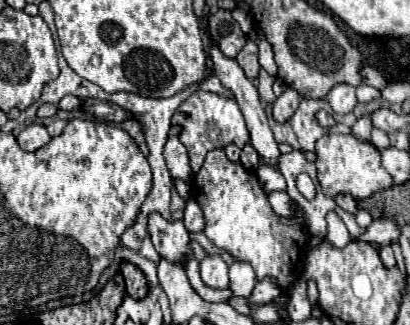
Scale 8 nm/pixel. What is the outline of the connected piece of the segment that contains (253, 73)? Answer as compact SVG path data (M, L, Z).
M247 38L247 44L243 46L243 50L237 54L237 64L243 68L243 72L245 72L245 76L249 78L249 80L253 80L253 78L257 78L257 74L259 74L259 62L257 62L257 54L259 54L259 48L257 48L257 44L251 40L251 38Z

